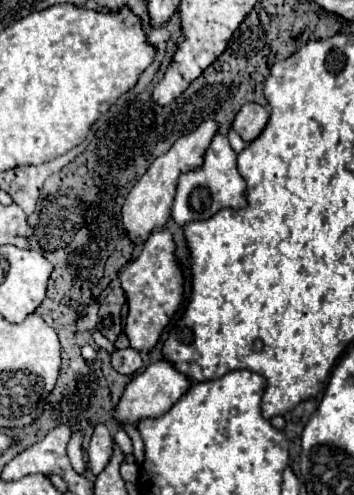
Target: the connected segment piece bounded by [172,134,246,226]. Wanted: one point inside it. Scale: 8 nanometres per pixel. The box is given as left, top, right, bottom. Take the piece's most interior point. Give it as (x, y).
(217, 184)

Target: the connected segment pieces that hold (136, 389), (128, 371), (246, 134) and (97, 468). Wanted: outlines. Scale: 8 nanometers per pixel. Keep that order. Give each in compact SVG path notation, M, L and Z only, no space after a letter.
M168 360L154 362L144 372L136 374L132 382L126 386L122 400L114 410L114 416L120 422L132 422L132 424L136 424L136 420L144 416L160 416L160 412L166 412L188 388L190 388L190 378L182 374L172 362Z
M124 348L124 350L116 350L112 354L112 366L124 374L124 376L134 376L140 368L142 368L142 358L140 352L136 352L134 348Z
M244 104L240 108L240 112L236 114L232 128L240 134L240 138L250 144L254 138L258 138L258 134L264 130L266 122L268 122L268 110L260 104Z
M96 424L88 446L88 468L92 470L92 474L98 476L106 468L112 456L112 444L114 444L114 438L108 432L108 428L104 424Z

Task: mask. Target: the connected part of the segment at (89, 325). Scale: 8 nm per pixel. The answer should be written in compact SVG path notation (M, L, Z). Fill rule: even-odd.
M92 298L88 305L88 312L86 313L86 316L77 321L77 331L89 330L96 327L96 324L98 323L99 307L97 299Z

